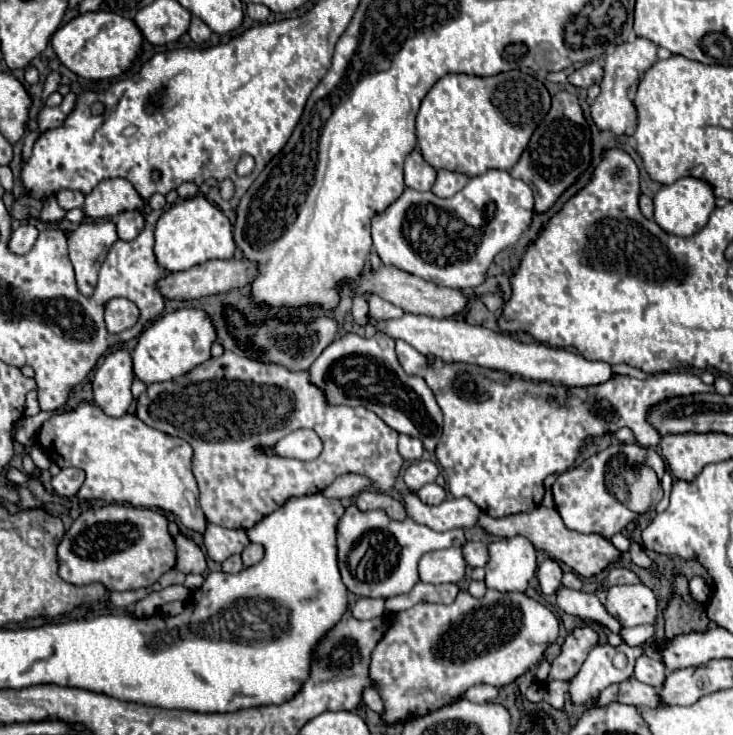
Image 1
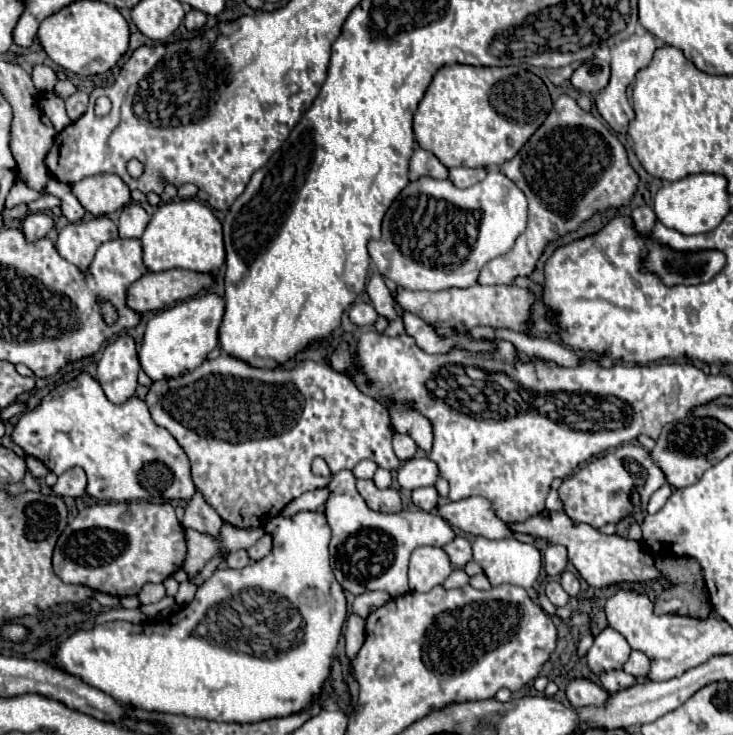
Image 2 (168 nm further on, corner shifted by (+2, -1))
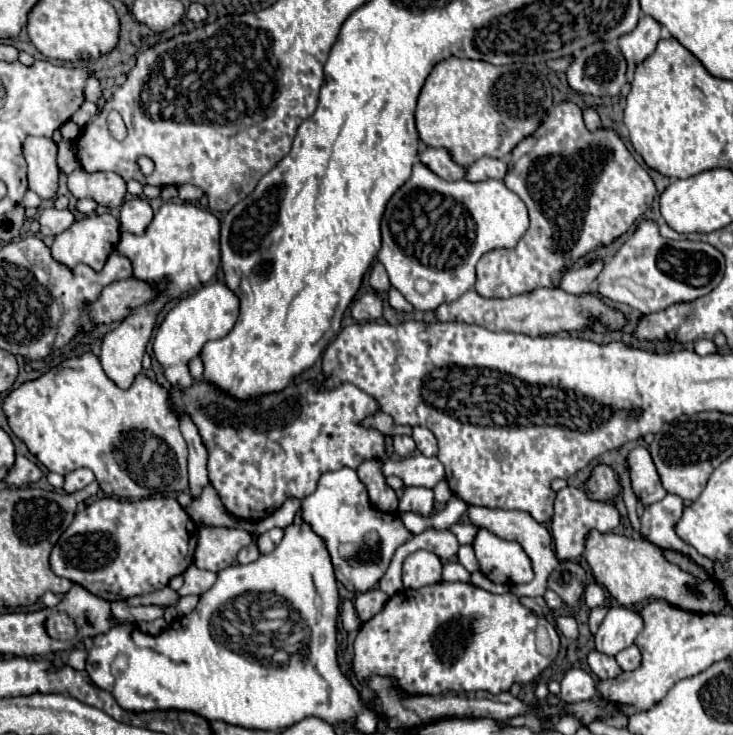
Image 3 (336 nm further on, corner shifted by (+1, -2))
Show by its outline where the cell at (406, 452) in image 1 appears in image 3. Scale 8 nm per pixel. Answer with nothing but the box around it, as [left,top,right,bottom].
[394,435,416,457]

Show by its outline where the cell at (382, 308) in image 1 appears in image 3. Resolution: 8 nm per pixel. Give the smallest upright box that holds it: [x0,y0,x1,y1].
[370,261,390,293]

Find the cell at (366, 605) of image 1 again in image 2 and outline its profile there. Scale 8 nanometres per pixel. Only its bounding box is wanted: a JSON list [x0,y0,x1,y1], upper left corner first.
[353,592,391,618]

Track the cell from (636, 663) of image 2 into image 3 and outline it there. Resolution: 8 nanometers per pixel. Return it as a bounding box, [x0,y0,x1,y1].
[616,645,642,671]

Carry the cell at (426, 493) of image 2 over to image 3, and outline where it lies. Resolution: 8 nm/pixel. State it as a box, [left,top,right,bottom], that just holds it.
[398,487,434,517]

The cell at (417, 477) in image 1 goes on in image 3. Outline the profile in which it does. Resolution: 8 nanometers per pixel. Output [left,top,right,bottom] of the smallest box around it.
[400,453,444,489]

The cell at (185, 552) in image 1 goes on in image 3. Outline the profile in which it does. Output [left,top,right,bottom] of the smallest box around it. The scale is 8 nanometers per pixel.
[194,527,254,571]

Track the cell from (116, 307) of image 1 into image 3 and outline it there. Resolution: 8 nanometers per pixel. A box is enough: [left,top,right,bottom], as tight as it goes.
[50,213,120,271]

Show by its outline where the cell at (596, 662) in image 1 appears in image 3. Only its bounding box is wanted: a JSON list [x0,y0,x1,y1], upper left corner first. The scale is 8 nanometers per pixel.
[596,607,644,655]

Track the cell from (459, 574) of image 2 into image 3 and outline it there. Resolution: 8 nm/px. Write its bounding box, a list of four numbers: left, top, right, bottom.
[442,561,470,581]

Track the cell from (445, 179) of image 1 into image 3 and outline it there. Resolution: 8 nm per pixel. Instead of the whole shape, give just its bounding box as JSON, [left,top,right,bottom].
[466,157,508,181]

